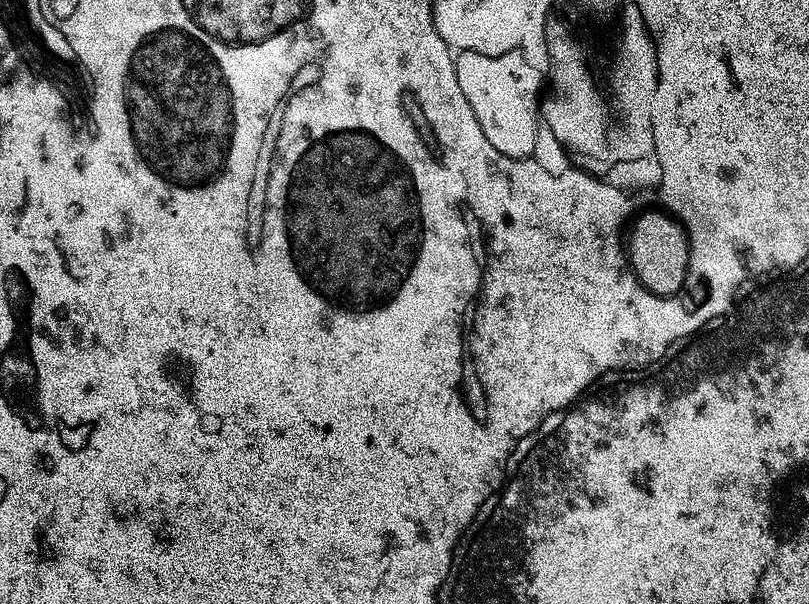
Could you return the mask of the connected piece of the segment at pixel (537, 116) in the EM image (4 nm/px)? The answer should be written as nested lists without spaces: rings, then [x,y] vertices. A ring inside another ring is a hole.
[[[521,51],[498,58],[490,58],[474,52],[461,52],[456,56],[456,73],[462,94],[465,94],[467,102],[474,110],[475,117],[482,126],[482,132],[489,139],[490,144],[499,153],[515,160],[531,159],[538,148],[540,128],[542,132],[542,101],[546,90],[545,75],[531,67]]]

